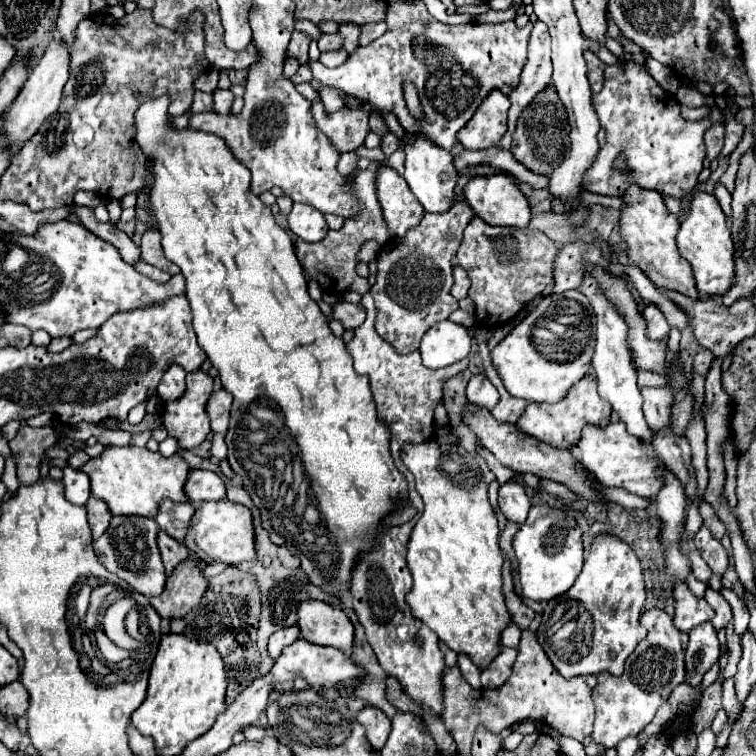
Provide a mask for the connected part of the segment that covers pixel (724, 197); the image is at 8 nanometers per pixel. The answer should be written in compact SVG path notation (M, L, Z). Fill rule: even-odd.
M717 182L714 186L713 191L714 196L718 199L719 204L724 211L725 215L730 219L732 217L732 209L731 209L731 194L726 189L726 187L721 184L720 182Z

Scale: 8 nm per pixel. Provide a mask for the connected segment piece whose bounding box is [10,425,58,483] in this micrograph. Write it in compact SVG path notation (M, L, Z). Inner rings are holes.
M20 427L16 437L10 441L10 449L14 453L14 461L18 465L18 479L20 483L34 483L36 477L40 477L40 471L36 473L36 465L40 465L40 459L48 447L56 443L58 435L52 427Z

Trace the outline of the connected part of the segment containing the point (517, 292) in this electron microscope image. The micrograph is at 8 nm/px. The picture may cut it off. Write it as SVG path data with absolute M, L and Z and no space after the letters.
M474 217L456 253L456 263L466 269L472 287L468 297L474 301L480 321L484 325L502 325L510 321L522 307L526 307L540 291L554 283L554 257L558 247L542 233L532 229L516 229L502 233L498 227L486 225Z

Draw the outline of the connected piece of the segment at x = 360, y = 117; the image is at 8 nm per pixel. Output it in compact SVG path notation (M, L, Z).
M316 101L312 103L312 115L318 129L330 139L338 153L346 153L362 145L362 125L368 125L368 113L364 109L326 113L322 101Z

